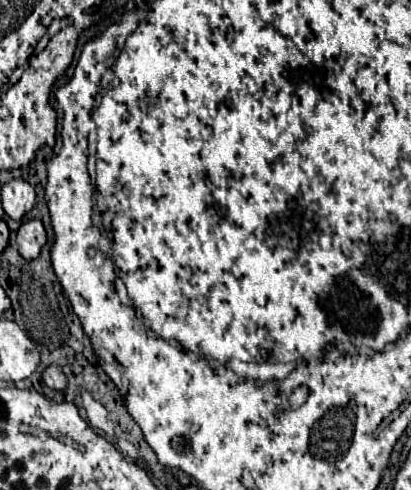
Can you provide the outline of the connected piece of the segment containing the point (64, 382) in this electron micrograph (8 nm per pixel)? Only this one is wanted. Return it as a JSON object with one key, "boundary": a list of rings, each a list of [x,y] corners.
{"boundary":[[[50,366],[44,370],[44,382],[54,390],[64,390],[68,386],[68,378],[56,366]]]}

